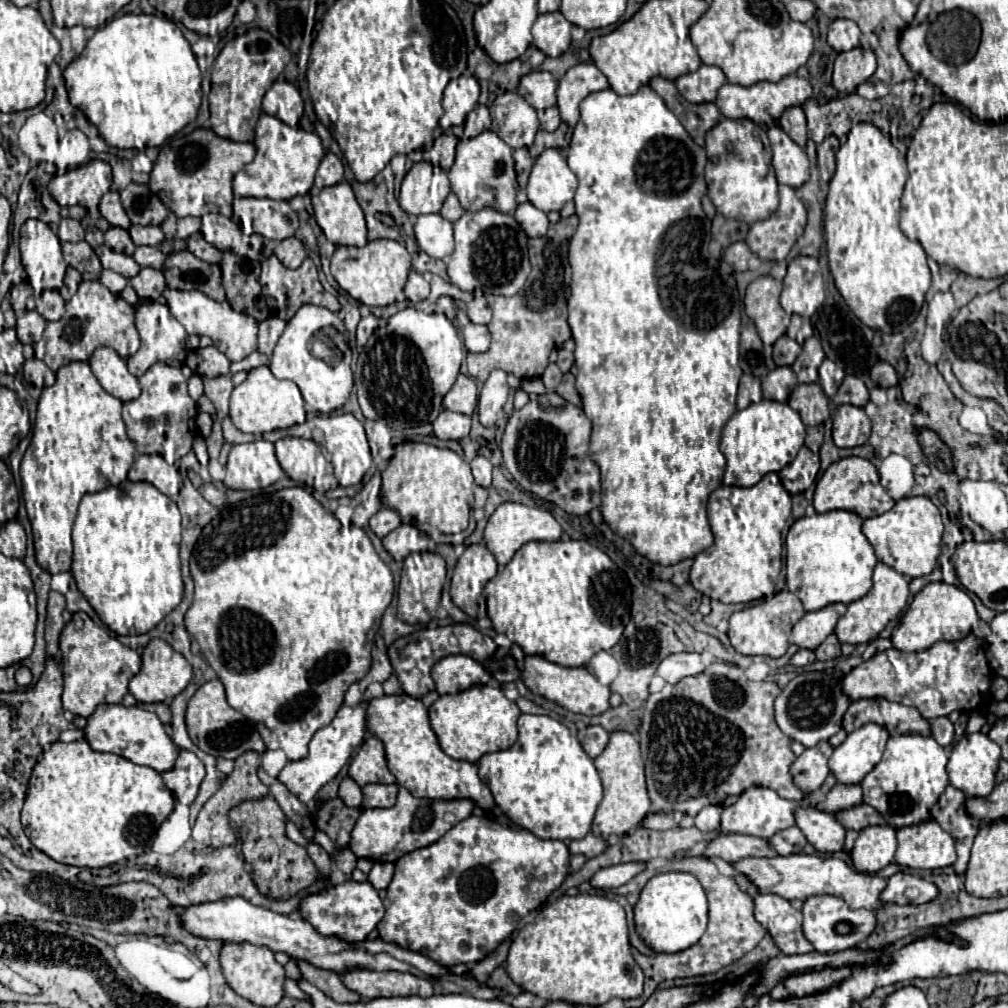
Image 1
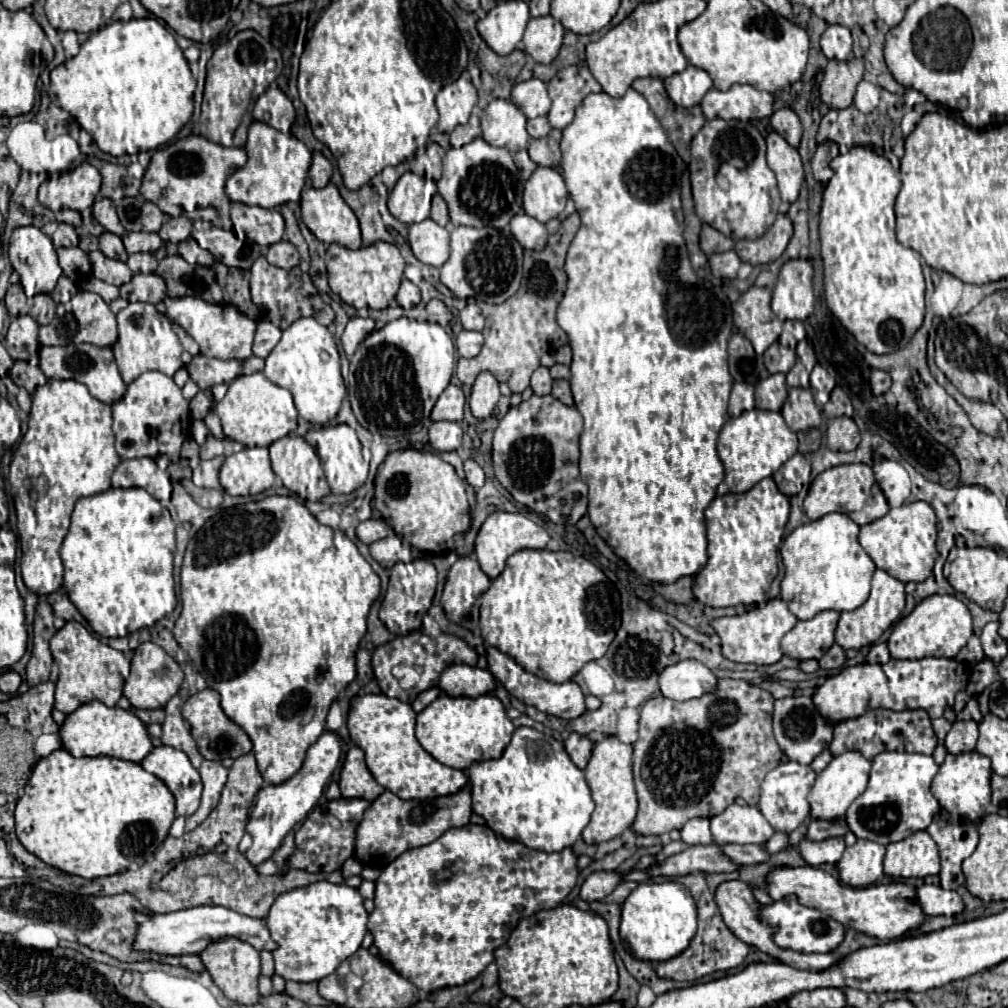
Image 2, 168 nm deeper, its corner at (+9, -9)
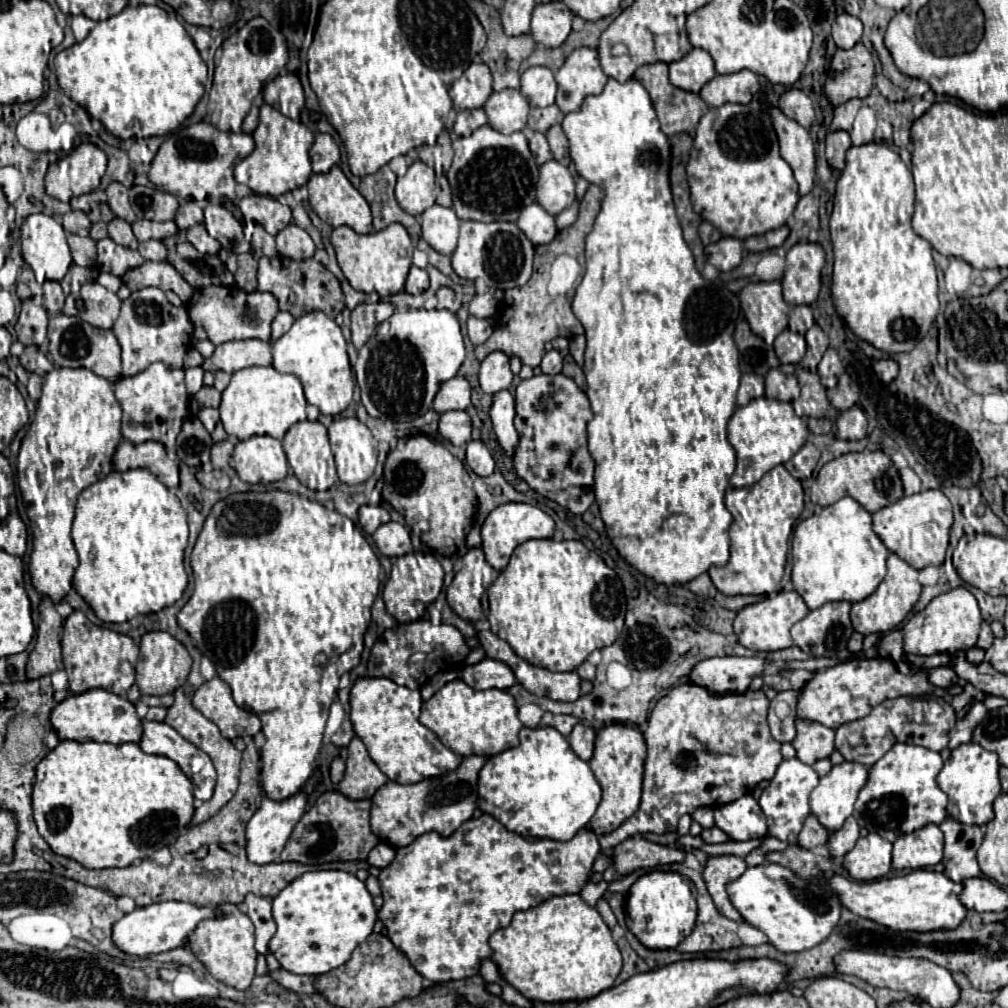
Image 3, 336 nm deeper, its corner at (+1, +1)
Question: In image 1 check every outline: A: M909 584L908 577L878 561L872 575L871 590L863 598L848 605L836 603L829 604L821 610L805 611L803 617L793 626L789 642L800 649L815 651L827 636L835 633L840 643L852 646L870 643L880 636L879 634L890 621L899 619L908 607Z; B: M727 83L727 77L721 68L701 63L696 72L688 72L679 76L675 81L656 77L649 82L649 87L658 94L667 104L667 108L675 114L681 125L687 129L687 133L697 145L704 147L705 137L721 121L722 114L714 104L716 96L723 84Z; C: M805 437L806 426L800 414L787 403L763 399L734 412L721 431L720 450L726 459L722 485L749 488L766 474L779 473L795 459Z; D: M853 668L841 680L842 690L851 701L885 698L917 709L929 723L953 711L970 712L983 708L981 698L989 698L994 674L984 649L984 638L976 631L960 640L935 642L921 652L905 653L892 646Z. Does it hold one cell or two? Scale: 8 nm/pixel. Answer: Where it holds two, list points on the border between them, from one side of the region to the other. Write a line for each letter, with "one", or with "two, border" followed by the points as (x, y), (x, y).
A: two, border (847, 605), (846, 610), (834, 625), (834, 632)
B: two, border (674, 81), (674, 86), (678, 92), (689, 102), (713, 103)
C: one
D: one

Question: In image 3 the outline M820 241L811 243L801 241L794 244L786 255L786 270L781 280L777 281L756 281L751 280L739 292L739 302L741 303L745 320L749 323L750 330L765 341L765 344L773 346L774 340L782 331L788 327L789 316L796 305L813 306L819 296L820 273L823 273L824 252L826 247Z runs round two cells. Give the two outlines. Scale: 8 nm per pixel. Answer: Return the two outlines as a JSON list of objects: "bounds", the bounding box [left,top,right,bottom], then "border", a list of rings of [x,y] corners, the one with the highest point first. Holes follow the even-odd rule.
[{"bounds":[781,241,826,308],"border":[[[801,241],[794,244],[786,255],[786,270],[781,279],[784,302],[790,308],[796,305],[813,306],[819,296],[820,273],[823,273],[826,247],[820,241]]]},{"bounds":[738,280,792,346],"border":[[[751,280],[738,294],[750,330],[773,346],[774,340],[788,327],[792,308],[784,302],[781,280]]]}]

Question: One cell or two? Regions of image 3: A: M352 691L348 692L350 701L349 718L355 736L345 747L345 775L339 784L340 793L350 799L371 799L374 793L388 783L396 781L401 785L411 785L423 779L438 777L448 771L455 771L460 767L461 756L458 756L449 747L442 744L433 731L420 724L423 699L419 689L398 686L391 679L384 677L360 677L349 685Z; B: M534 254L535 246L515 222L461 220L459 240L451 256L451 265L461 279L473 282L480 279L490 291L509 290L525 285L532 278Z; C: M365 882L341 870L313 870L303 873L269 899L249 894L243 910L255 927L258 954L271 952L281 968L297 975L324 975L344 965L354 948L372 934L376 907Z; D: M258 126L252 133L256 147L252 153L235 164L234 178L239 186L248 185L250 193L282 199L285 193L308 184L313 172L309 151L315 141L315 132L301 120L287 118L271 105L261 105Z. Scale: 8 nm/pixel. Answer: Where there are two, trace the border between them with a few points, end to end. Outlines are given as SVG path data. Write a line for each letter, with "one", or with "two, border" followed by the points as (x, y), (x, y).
A: two, border (355, 736), (362, 741), (371, 760), (388, 779)
B: one
C: two, border (271, 899), (271, 911), (276, 930), (269, 940), (268, 949), (270, 951)
D: one

